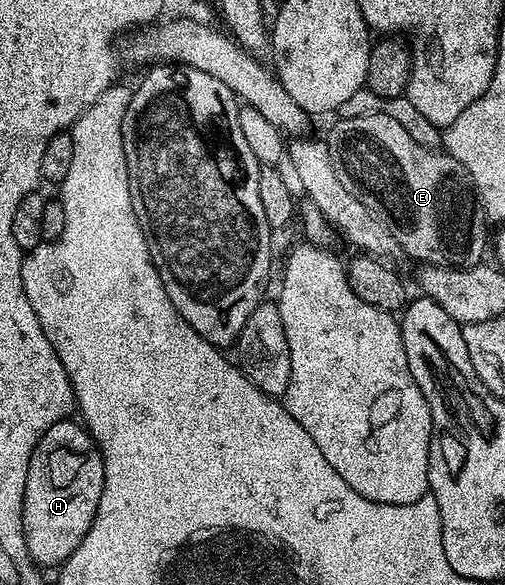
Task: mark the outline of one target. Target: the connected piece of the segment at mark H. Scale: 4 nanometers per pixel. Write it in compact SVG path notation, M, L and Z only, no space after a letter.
M73 418L60 420L43 434L35 446L25 475L23 530L29 559L38 566L60 566L75 554L87 530L91 530L95 510L99 510L105 481L101 449L84 424Z

